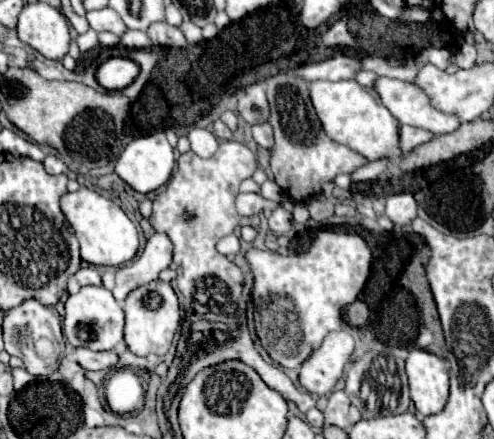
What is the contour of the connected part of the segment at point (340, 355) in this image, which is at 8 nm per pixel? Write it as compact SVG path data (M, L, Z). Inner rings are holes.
M330 332L324 338L322 346L312 352L312 356L302 364L300 384L312 394L326 396L340 380L344 364L350 360L352 350L354 338L348 332Z

